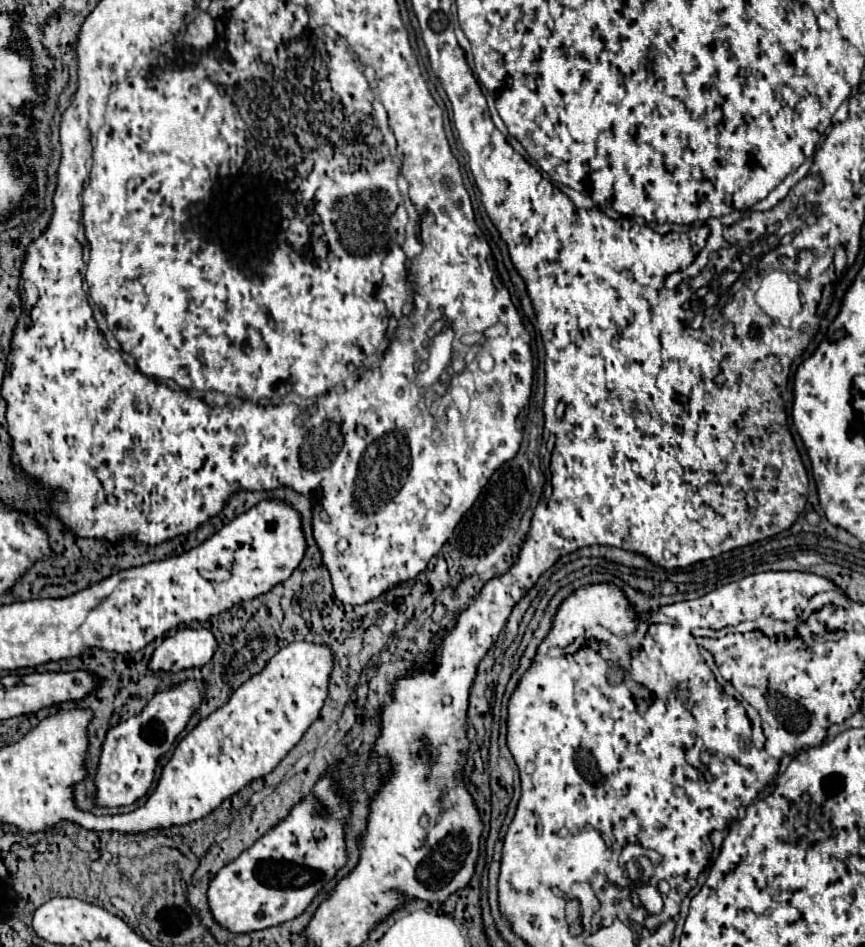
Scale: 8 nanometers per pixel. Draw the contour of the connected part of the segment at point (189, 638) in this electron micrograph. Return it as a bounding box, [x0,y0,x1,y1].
[149,628,217,672]

